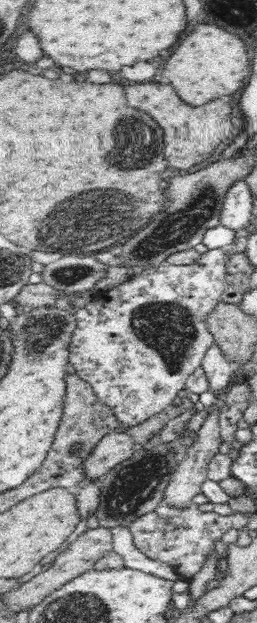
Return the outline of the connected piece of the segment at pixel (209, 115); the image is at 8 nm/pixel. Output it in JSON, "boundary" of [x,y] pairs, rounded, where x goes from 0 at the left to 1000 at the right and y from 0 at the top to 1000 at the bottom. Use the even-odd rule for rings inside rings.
{"boundary":[[[619,132],[510,135],[486,141],[486,151],[494,151],[510,173],[580,180],[580,186],[626,202],[634,231],[642,231],[634,234],[642,257],[665,263],[681,278],[805,257],[805,252],[821,250],[821,244],[844,241],[860,225],[911,217],[899,193],[903,173],[868,161],[837,161],[821,167],[743,173],[743,170],[712,167],[712,161],[696,161],[696,154],[681,151],[681,144],[658,135],[619,135]]]}

